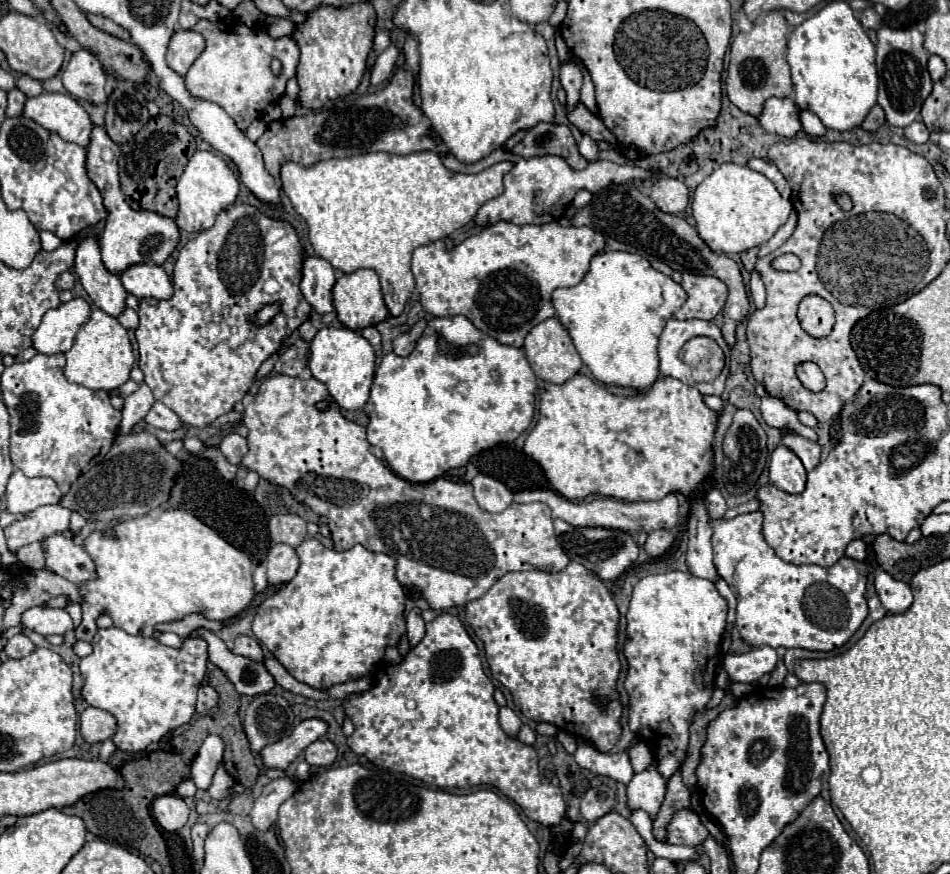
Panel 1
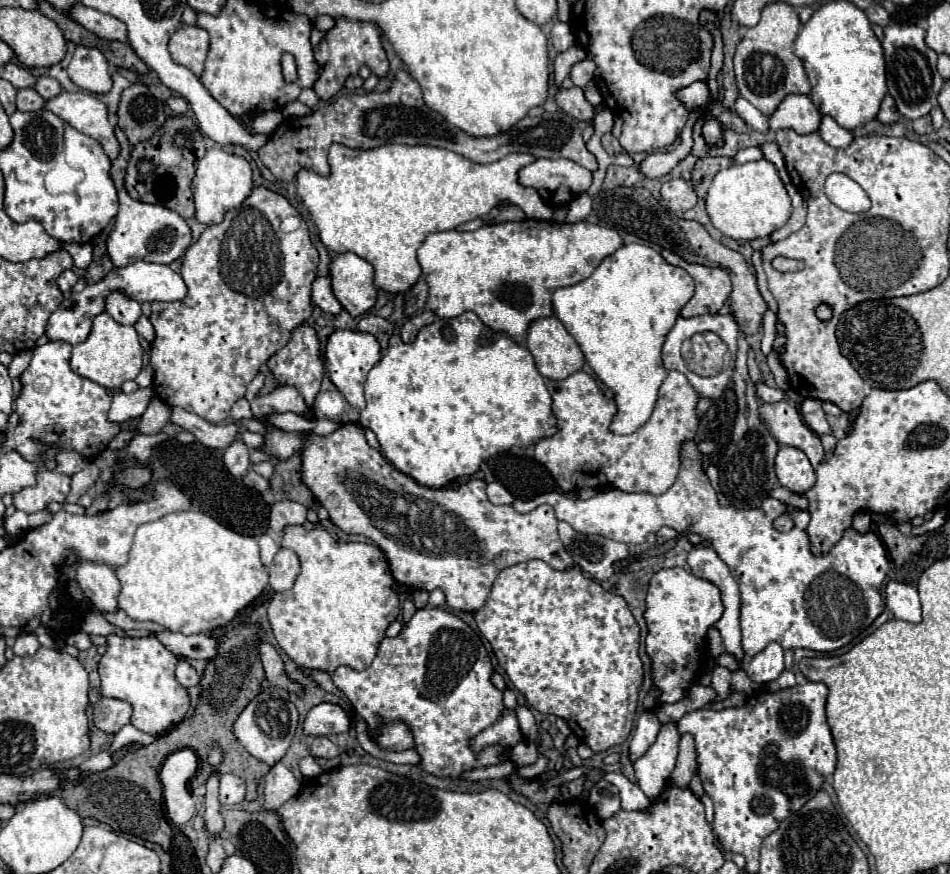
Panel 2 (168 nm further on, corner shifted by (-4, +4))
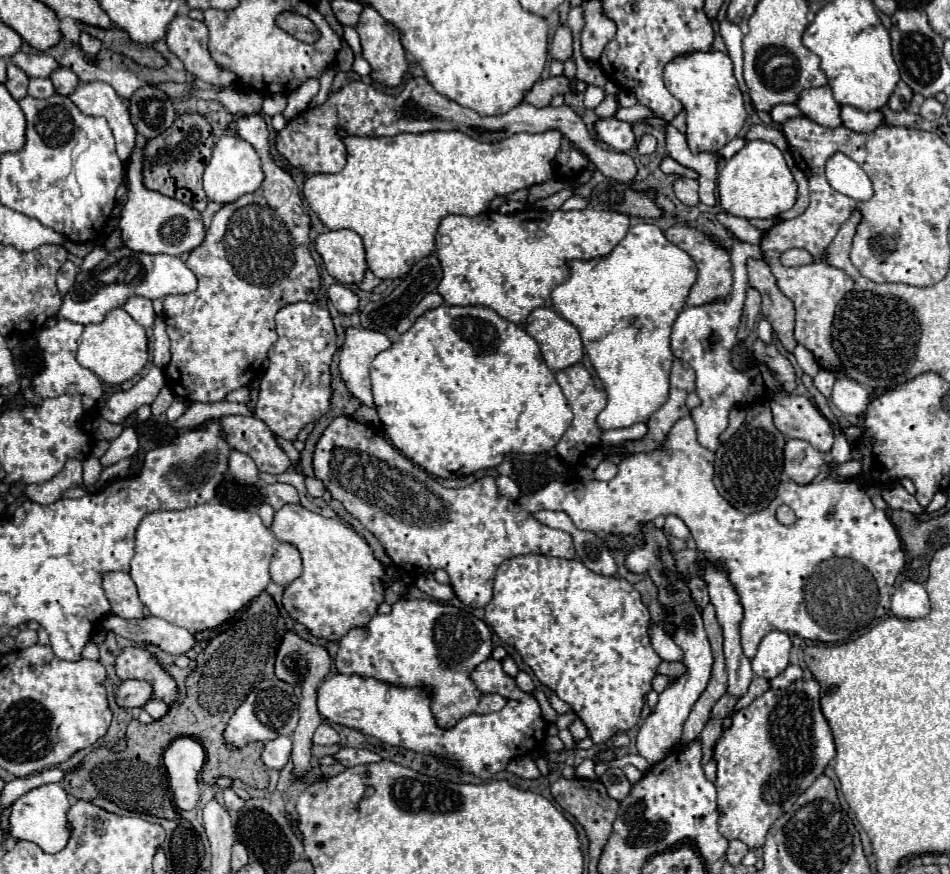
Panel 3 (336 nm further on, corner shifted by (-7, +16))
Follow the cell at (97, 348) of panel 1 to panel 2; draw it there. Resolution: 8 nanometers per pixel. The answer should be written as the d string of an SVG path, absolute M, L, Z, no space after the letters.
M101 312L93 318L91 332L83 344L73 346L71 354L71 370L83 378L89 378L109 390L121 388L125 380L135 380L141 370L143 348L139 344L137 332L133 326L125 326L115 322L107 312Z

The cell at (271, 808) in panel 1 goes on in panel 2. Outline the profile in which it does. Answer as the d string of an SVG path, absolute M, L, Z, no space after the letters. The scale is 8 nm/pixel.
M281 762L275 764L269 774L265 776L265 790L263 790L263 808L269 812L275 812L281 804L285 804L289 798L293 798L301 788L299 778L293 776L289 768L285 768Z

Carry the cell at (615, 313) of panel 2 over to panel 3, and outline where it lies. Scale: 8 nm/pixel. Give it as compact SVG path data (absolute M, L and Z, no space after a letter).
M636 224L630 226L624 240L608 256L592 260L570 260L568 270L568 280L552 290L552 310L578 328L584 350L604 384L608 404L596 418L598 428L612 430L646 422L668 400L668 376L674 360L670 350L670 332L676 316L684 308L692 284L696 282L694 260L676 244L668 242L658 226Z

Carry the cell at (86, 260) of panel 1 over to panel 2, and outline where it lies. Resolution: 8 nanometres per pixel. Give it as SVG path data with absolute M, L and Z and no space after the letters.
M109 292L105 298L105 310L119 324L135 324L141 316L141 304L123 292Z

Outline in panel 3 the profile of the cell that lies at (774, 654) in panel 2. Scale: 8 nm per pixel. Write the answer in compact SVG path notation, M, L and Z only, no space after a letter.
M770 632L762 638L756 658L752 660L752 670L756 676L772 680L778 676L790 662L790 650L792 650L792 640L786 632Z

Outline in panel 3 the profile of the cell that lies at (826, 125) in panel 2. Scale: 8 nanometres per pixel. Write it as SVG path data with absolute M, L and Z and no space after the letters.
M844 106L842 120L844 120L844 126L852 128L854 132L874 132L878 126L884 124L884 114L878 110L862 112L854 106Z

